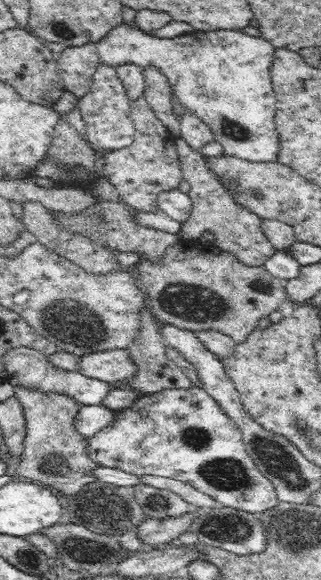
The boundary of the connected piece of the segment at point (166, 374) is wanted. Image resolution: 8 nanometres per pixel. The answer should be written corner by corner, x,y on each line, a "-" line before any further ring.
144,311
140,317
140,333
138,337
127,347
128,355
135,364
137,371
135,375
127,379
127,385
130,385
131,391
141,396
155,394
170,388
193,388
193,383
184,375
183,370
169,358
167,349
169,345
164,341
161,334
161,324
154,319
148,311

